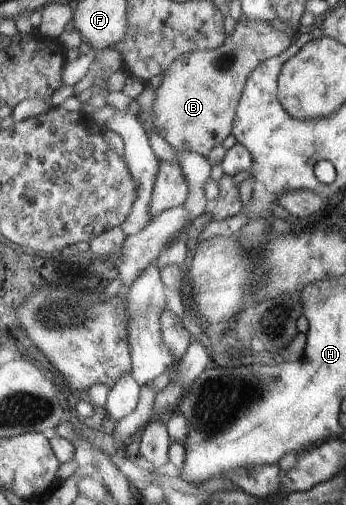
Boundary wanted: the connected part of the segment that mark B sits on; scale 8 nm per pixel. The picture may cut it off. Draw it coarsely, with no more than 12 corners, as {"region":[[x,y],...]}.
{"region":[[244,16],[214,51],[170,65],[154,125],[210,155],[233,134],[250,74],[295,38]]}

